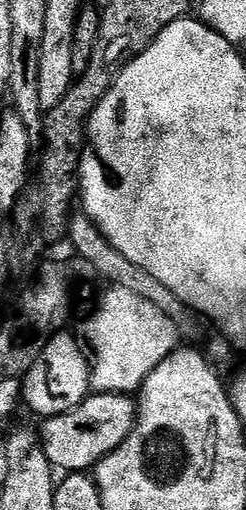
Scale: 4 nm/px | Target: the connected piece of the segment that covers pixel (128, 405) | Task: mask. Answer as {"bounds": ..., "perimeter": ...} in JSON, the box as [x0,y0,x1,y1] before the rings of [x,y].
{"bounds":[40,393,136,473],"perimeter":[[[91,393],[79,407],[74,407],[63,415],[52,415],[41,420],[40,434],[42,448],[48,453],[48,461],[62,473],[86,473],[97,466],[97,463],[108,453],[115,451],[128,437],[136,422],[136,403],[129,394],[103,395]]]}

